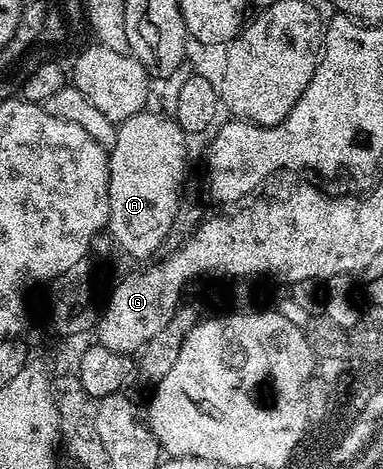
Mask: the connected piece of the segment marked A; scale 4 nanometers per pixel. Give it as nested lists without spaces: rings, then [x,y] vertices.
[[[152,109],[140,111],[117,128],[117,140],[109,152],[107,231],[114,244],[133,259],[148,260],[156,256],[167,237],[167,229],[183,198],[181,174],[185,171],[185,142],[186,133],[176,118],[164,119]]]

